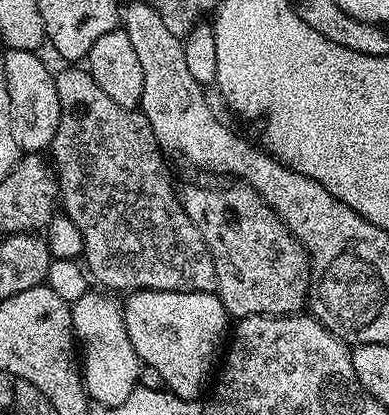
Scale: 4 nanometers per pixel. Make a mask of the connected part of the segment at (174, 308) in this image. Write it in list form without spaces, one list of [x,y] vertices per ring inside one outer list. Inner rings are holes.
[[[135,289],[126,297],[129,298],[124,298],[123,308],[127,335],[131,335],[131,347],[135,347],[142,366],[150,365],[170,393],[197,395],[193,393],[199,392],[201,385],[210,384],[209,369],[216,370],[219,365],[217,344],[226,340],[227,314],[216,292]]]

